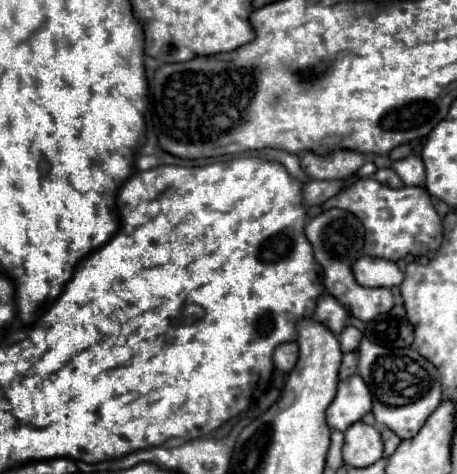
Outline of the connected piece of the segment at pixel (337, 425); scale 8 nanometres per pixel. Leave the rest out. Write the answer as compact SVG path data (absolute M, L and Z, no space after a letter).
M351 375L339 381L337 395L327 409L327 425L331 429L347 431L349 425L361 421L371 411L371 393L361 375Z

